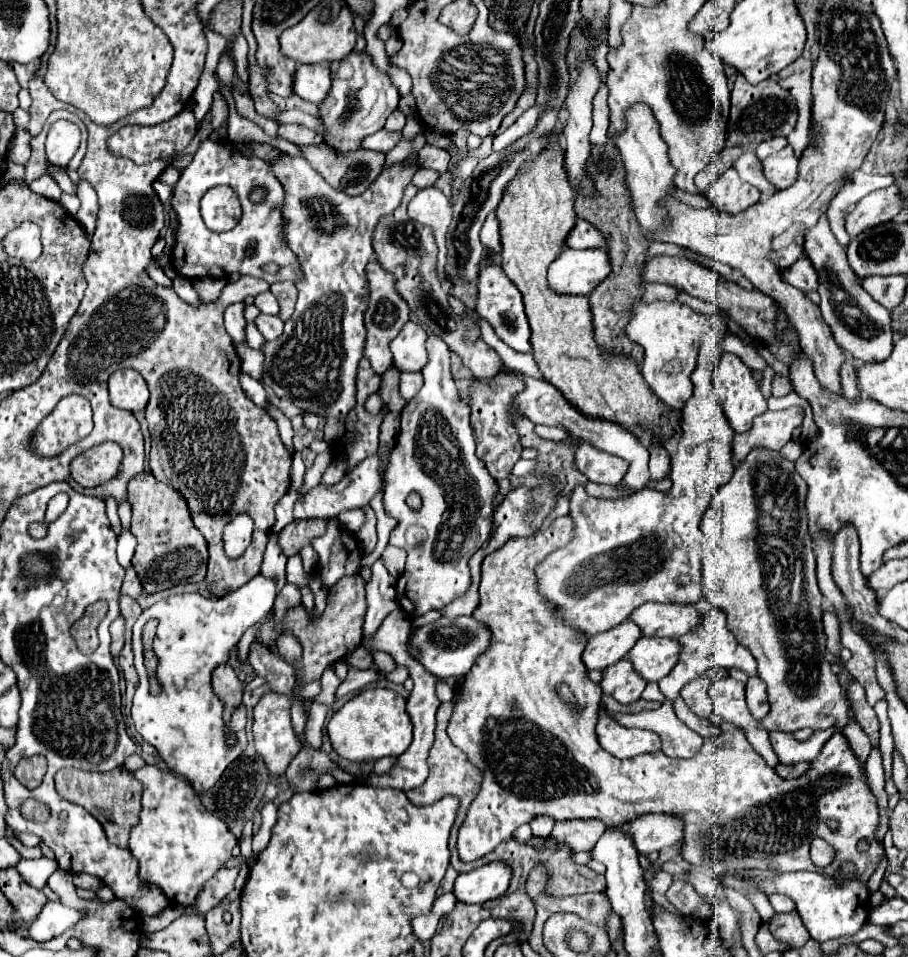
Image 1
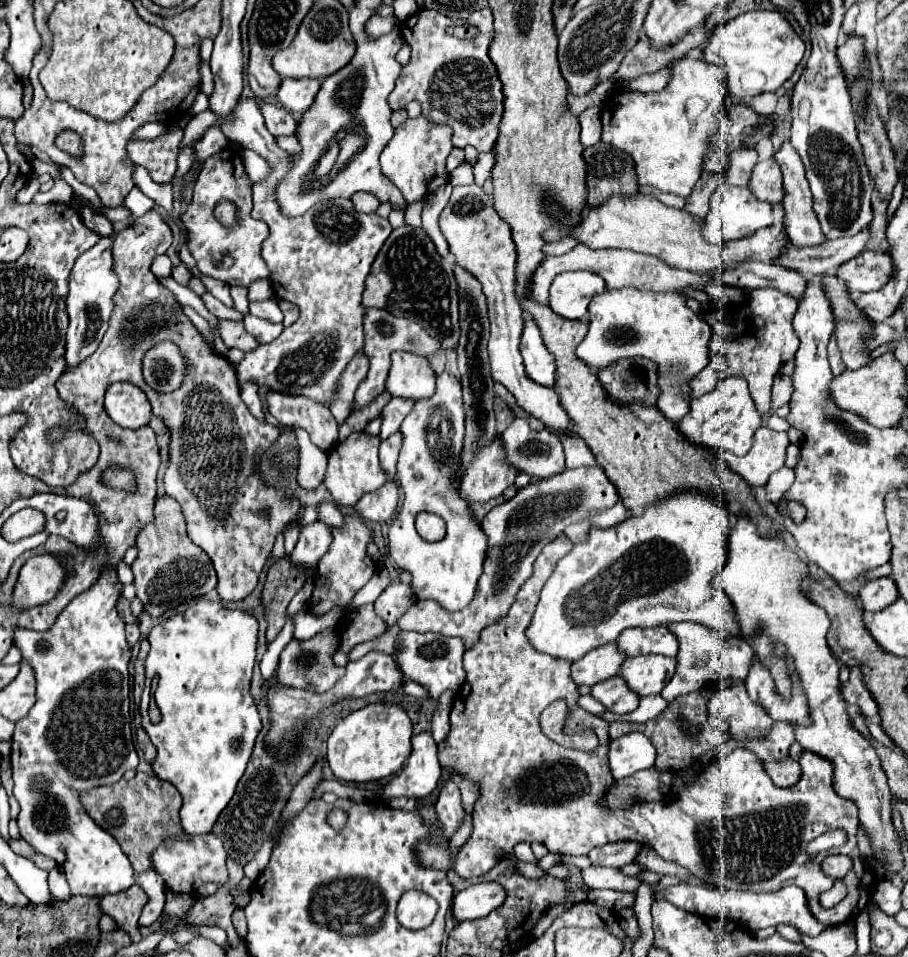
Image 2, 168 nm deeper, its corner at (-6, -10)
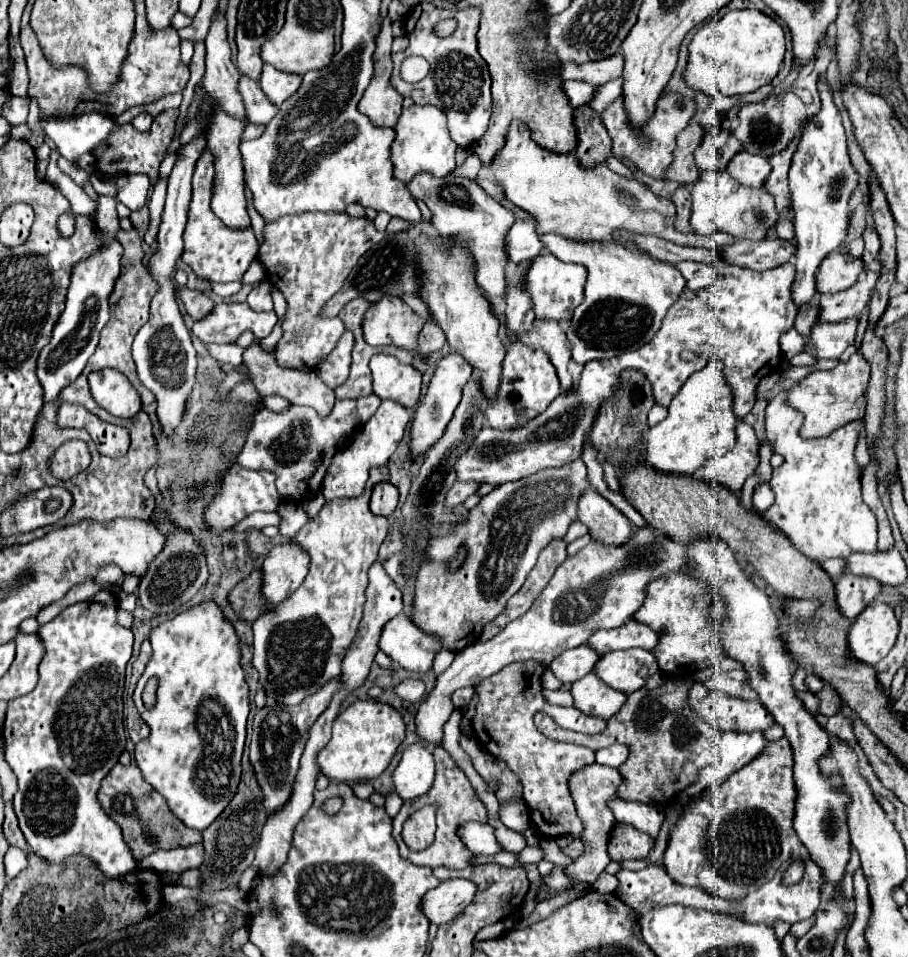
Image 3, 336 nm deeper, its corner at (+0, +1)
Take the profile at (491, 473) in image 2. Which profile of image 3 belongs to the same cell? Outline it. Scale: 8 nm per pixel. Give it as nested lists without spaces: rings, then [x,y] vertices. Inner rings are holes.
[[[455,481],[455,485],[449,489],[449,493],[447,493],[447,499],[445,499],[445,507],[457,507],[457,505],[461,505],[469,495],[473,495],[473,493],[477,493],[477,489],[479,489],[481,485],[477,485],[475,481]]]

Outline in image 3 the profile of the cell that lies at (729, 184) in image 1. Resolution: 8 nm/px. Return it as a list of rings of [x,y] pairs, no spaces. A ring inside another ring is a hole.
[[[703,171],[699,181],[691,189],[693,211],[691,227],[695,233],[711,235],[713,231],[725,231],[733,237],[743,237],[759,241],[765,237],[767,229],[775,225],[777,211],[775,201],[765,189],[751,189],[737,183],[727,171]]]

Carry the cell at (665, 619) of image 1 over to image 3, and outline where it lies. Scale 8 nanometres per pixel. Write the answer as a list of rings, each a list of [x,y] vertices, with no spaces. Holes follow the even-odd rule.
[[[631,619],[627,625],[621,625],[617,629],[601,629],[593,633],[587,643],[601,655],[615,649],[653,649],[653,645],[657,645],[657,633],[653,633],[647,625]]]

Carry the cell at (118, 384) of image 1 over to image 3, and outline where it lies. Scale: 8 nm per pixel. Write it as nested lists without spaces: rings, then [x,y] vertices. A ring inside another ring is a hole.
[[[117,369],[89,373],[89,387],[97,405],[115,417],[133,417],[141,411],[139,393]]]

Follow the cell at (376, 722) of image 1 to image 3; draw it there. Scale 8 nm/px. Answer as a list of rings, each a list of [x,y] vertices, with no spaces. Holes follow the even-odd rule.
[[[355,701],[333,721],[331,741],[319,751],[317,765],[325,777],[335,781],[369,781],[385,771],[403,739],[405,723],[397,709],[379,701]]]

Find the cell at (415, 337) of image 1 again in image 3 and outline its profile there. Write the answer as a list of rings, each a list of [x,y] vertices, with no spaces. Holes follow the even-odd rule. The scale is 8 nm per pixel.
[[[375,355],[371,361],[373,391],[381,399],[393,399],[413,409],[421,397],[421,373],[413,365],[401,365],[393,355]]]

